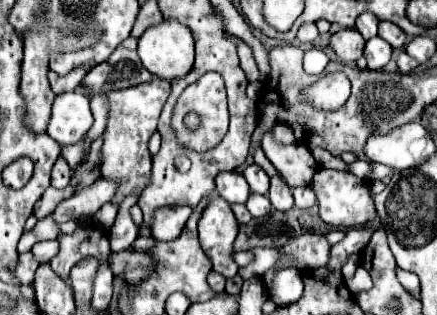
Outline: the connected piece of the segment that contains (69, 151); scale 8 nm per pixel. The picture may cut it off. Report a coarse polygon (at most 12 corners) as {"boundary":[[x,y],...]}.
{"boundary":[[82,142],[62,146],[62,158],[76,166],[82,158]]}

